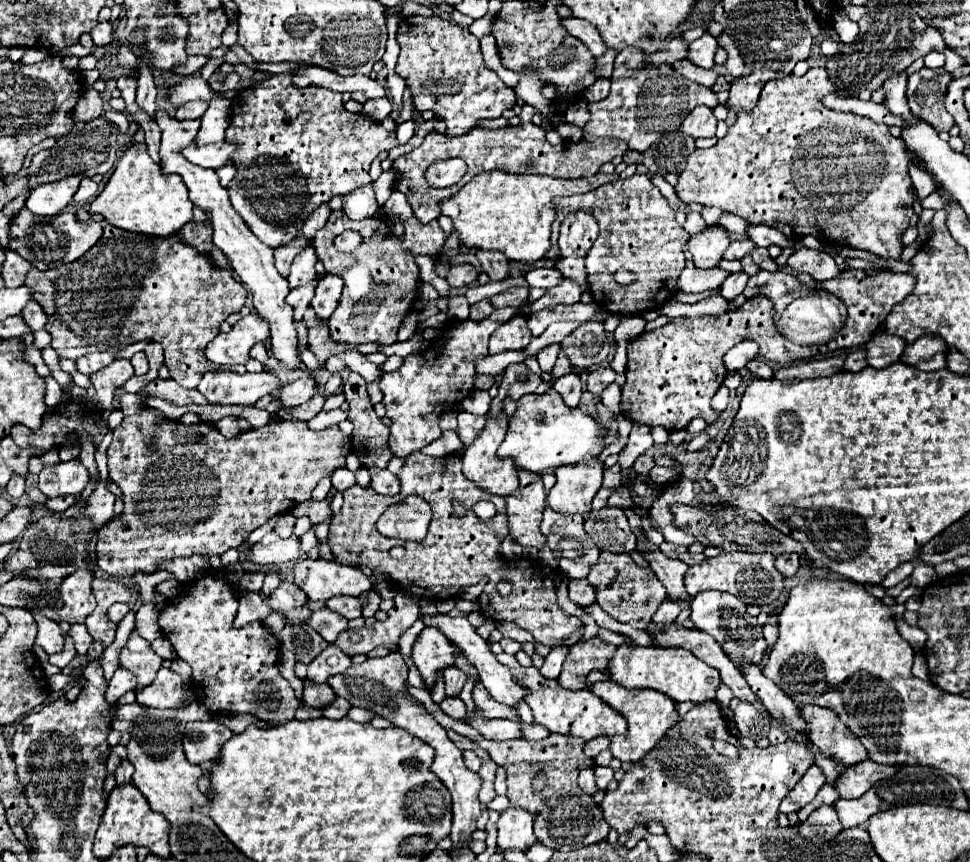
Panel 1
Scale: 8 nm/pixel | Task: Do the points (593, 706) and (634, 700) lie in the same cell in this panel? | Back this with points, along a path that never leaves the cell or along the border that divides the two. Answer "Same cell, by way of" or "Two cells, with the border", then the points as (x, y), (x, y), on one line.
Two cells, with the border (589, 688), (589, 691), (592, 691), (599, 699), (602, 699), (609, 707), (612, 707), (627, 720), (627, 734), (611, 738)

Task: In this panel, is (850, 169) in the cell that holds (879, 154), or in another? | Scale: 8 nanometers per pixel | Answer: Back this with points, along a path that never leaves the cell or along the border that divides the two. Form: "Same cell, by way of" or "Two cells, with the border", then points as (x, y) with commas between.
Same cell, by way of (862, 159)

